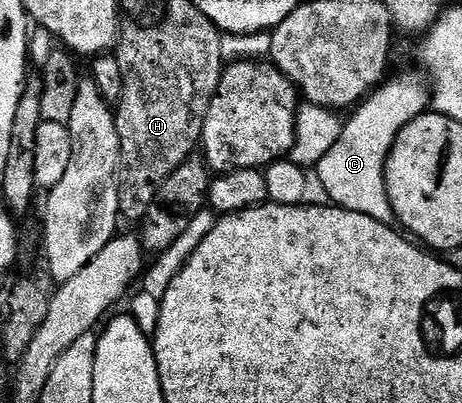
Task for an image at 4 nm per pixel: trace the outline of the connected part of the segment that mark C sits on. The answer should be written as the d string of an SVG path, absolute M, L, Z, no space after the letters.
M405 74L395 82L391 80L382 85L352 115L354 118L345 122L339 140L335 140L335 148L331 148L331 152L327 152L327 156L317 163L315 173L329 197L326 199L332 205L371 216L371 220L379 220L379 224L394 225L393 209L385 183L385 166L403 128L430 109L430 87L426 79L418 74Z

